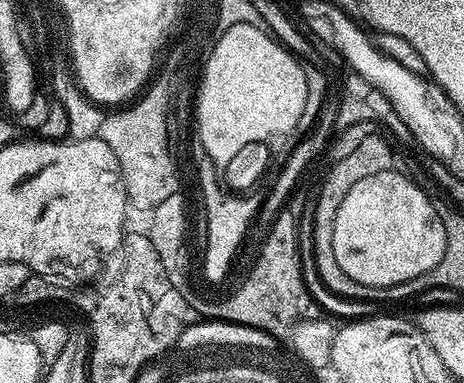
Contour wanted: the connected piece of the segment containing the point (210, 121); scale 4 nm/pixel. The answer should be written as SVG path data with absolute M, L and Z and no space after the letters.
M243 23L226 30L203 61L202 75L198 80L200 97L196 100L196 128L200 131L203 155L211 160L217 169L223 170L234 154L250 142L268 142L273 138L285 136L295 128L306 105L304 70L305 65L267 31Z

